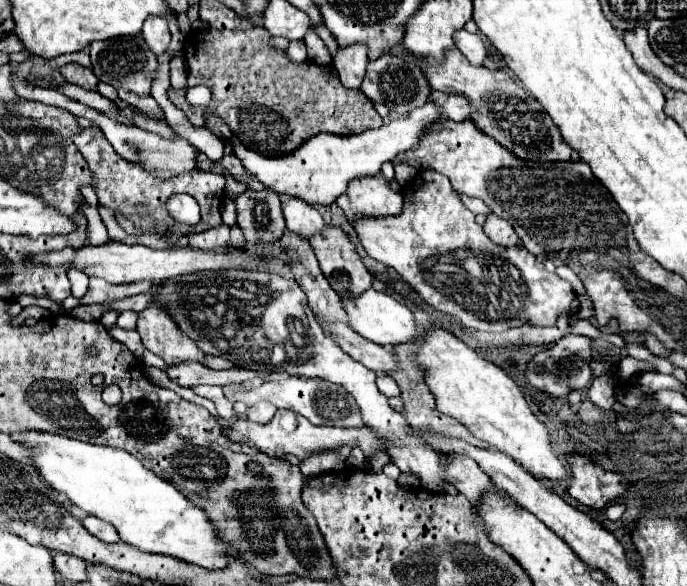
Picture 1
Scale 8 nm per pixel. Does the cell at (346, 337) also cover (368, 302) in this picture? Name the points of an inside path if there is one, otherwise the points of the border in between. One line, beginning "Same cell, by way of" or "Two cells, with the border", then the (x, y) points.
Two cells, with the border (348, 323), (352, 330), (355, 330), (366, 340), (380, 346), (385, 346), (390, 350)

